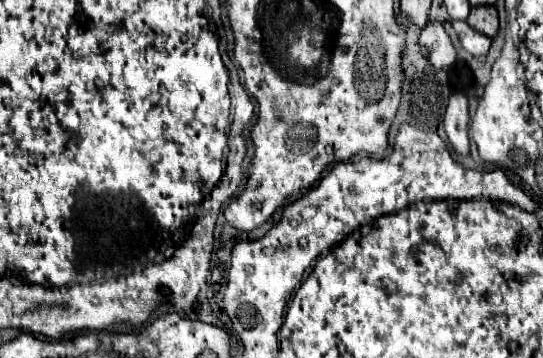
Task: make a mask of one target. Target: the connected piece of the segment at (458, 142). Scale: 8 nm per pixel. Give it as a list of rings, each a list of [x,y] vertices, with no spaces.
[[[456,93],[450,97],[450,103],[448,103],[448,109],[444,115],[444,127],[446,127],[446,135],[448,135],[454,151],[462,157],[466,157],[470,153],[468,123],[470,123],[468,99],[466,99],[466,95]]]

